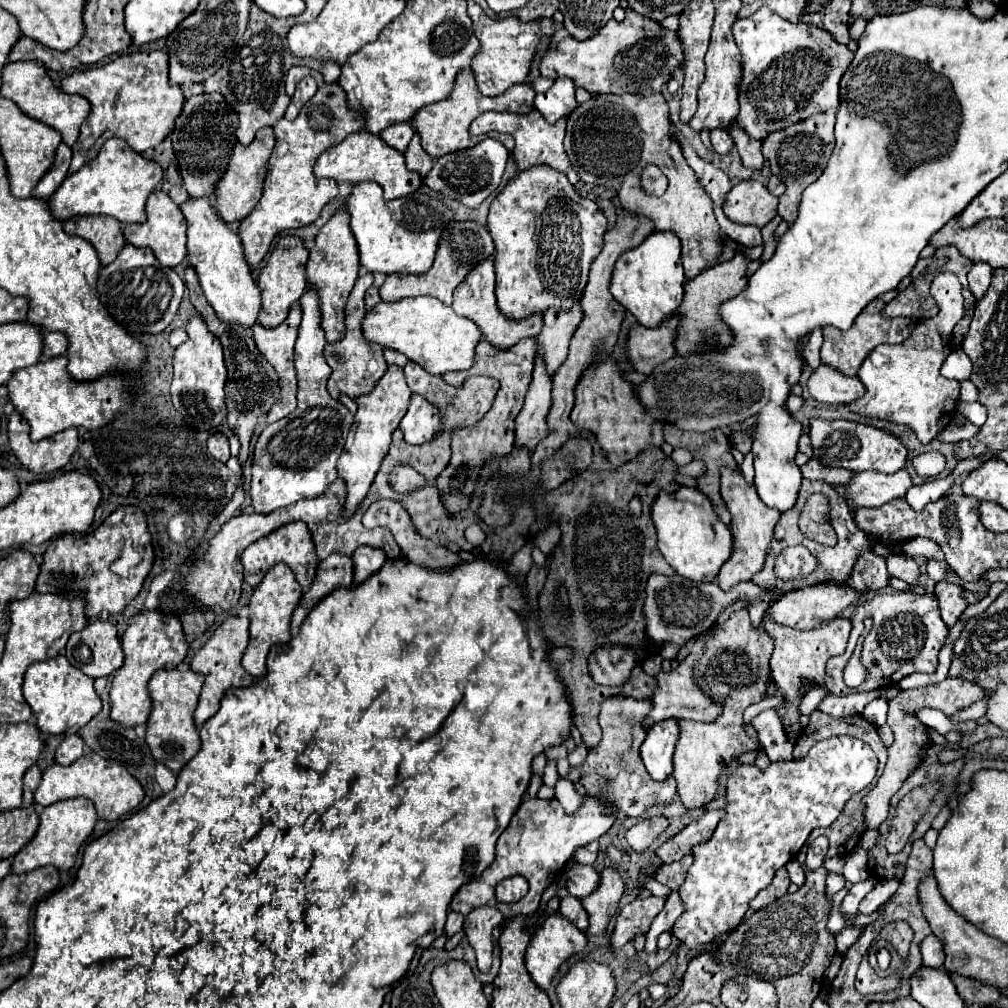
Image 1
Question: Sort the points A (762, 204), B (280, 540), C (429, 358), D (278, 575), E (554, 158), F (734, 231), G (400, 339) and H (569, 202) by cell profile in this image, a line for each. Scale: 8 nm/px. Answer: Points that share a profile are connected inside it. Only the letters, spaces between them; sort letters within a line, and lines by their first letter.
A
B
C G
D
E
F
H

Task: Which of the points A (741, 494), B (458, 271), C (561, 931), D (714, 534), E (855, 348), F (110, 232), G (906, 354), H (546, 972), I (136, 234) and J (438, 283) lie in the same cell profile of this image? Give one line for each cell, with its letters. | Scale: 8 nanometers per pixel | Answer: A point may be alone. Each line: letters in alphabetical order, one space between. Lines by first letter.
A
B J
C H
D
E
F
G
I

